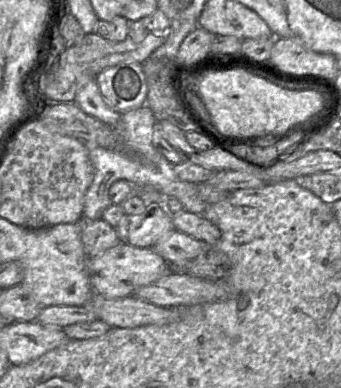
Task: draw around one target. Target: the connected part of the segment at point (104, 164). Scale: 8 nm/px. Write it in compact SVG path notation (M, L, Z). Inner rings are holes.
M144 105L140 108L132 109L127 111L126 113L123 113L117 125L113 127L113 129L120 136L121 148L108 149L98 146L97 144L85 143L88 148L91 163L94 167L94 178L85 194L83 207L84 216L92 220L102 219L103 211L111 204L109 189L111 185L118 180L126 180L130 182L134 186L134 188L157 189L164 197L176 197L177 199L179 199L183 203L185 210L196 214L203 214L208 204L197 197L198 183L180 180L174 172L174 164L170 163L153 146L152 137L155 122L156 118L153 111L147 105Z

